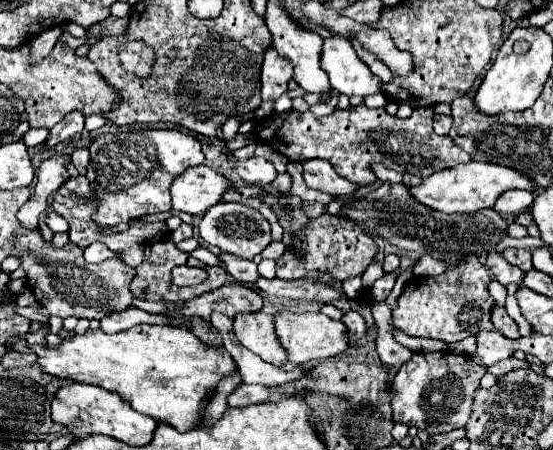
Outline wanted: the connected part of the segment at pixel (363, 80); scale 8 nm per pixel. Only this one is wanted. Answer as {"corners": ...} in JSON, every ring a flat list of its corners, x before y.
{"corners":[[333,35,325,39,321,63,329,75,331,87,343,95,369,97,369,95,381,93,381,87,383,87,381,77,375,75,357,57,353,45,343,37]]}

